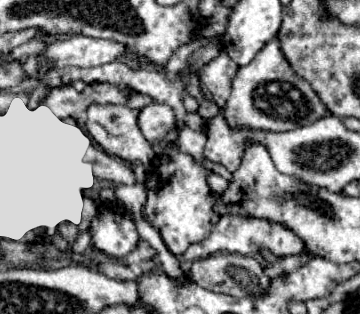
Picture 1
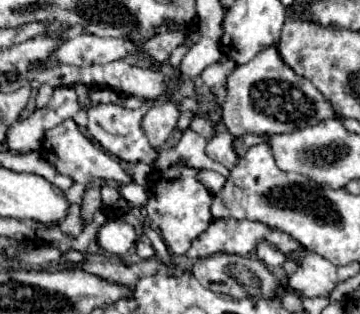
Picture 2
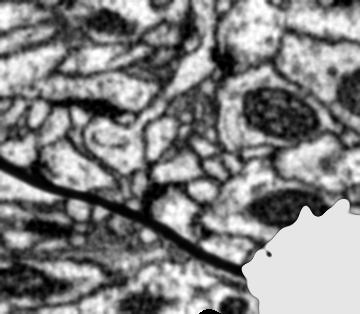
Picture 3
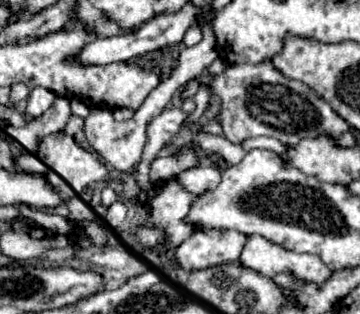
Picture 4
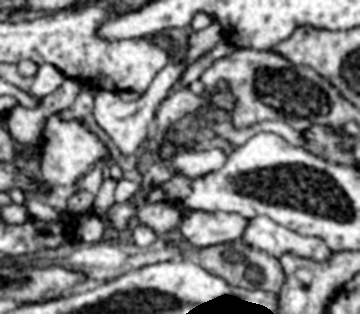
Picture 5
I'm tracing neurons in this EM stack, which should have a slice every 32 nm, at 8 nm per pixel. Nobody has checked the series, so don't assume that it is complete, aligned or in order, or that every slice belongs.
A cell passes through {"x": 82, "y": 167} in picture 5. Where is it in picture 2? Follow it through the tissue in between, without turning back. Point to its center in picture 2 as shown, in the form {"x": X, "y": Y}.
{"x": 66, "y": 147}

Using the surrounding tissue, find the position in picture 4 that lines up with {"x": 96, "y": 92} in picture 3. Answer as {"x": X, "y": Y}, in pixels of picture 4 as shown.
{"x": 95, "y": 85}

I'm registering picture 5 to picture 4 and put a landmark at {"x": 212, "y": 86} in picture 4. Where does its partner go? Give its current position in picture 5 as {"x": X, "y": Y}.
{"x": 218, "y": 69}

